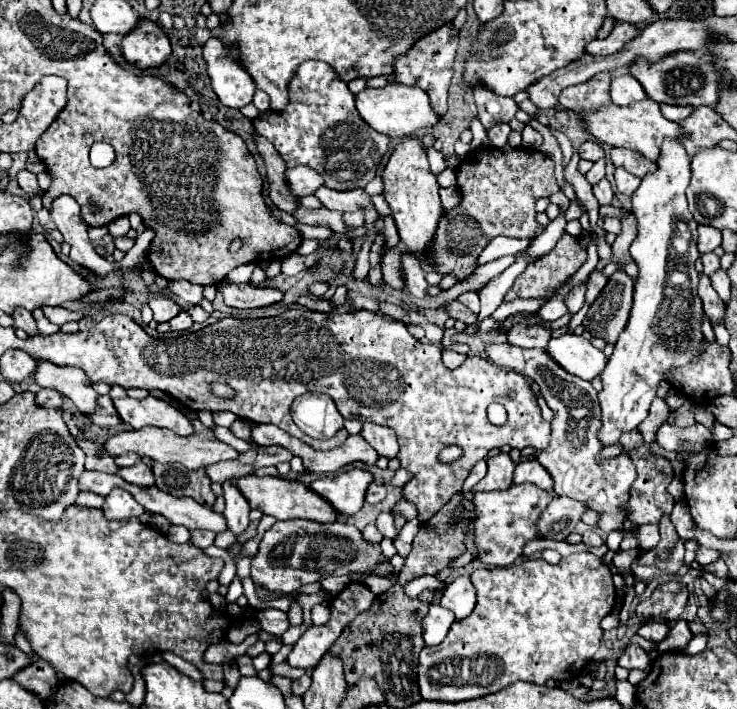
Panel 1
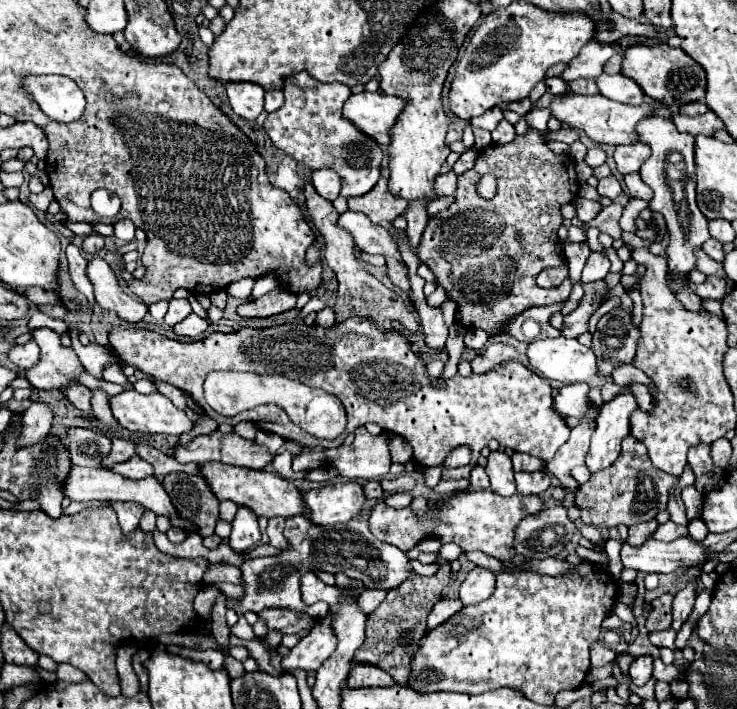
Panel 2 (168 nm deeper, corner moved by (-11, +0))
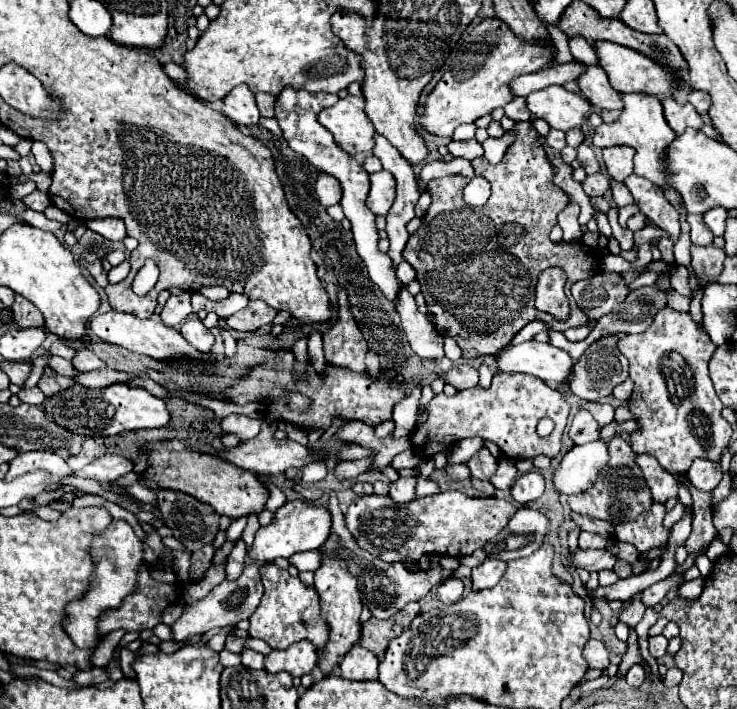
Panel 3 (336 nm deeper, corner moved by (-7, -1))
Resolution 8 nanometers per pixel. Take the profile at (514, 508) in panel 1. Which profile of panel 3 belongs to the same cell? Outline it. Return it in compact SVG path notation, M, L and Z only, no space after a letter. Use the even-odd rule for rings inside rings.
M444 491L428 497L416 497L404 505L380 495L356 497L344 517L346 527L354 535L360 549L384 559L386 563L402 563L408 559L414 565L412 571L416 571L422 553L448 555L456 559L472 555L488 539L502 531L514 513L516 507L498 497L468 497L460 491Z

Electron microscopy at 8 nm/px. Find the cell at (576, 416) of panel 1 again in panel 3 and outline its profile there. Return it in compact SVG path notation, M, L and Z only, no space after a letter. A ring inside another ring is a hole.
M464 361L458 363L458 365L454 365L448 371L442 371L440 377L444 379L444 383L454 385L458 391L472 389L472 387L478 385L478 371L474 367L470 367L468 363L464 363Z

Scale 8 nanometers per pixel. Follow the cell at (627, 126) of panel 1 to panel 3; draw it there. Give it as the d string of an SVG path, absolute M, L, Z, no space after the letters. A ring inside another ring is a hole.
M558 85L534 91L532 95L526 97L526 103L534 117L540 117L552 129L562 131L580 127L584 117L590 117L592 113L592 105L582 95L570 93Z

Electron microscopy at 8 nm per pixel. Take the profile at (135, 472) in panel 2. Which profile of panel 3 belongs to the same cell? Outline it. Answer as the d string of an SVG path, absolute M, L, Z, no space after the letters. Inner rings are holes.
M104 453L100 457L96 457L90 465L86 465L84 469L72 473L76 477L88 477L94 481L116 481L120 477L124 477L126 473L130 473L134 469L132 461L122 457L122 455L110 455Z

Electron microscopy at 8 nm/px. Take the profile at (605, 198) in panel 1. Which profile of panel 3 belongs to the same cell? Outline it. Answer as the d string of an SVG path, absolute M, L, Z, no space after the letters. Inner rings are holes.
M594 173L594 175L586 175L586 179L582 181L582 187L586 191L588 197L596 197L596 195L606 195L610 191L608 185L608 177L604 173Z

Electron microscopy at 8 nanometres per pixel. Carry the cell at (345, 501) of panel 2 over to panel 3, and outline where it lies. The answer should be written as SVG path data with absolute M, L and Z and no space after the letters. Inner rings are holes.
M288 501L274 513L274 519L270 525L260 527L256 531L248 557L258 563L272 563L278 557L290 559L294 553L300 553L300 551L316 551L330 535L330 525L332 525L330 513L324 507L308 505L306 501Z

